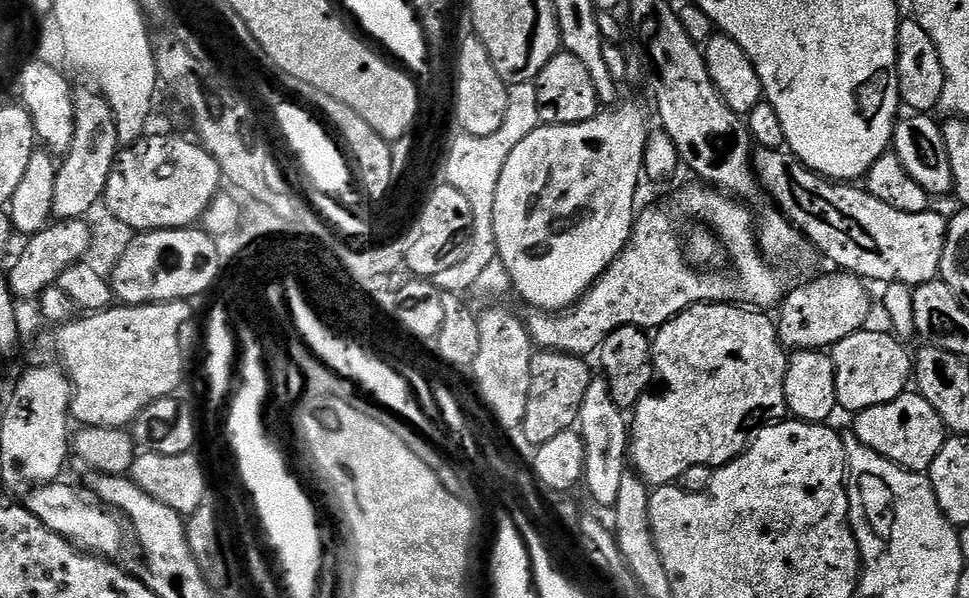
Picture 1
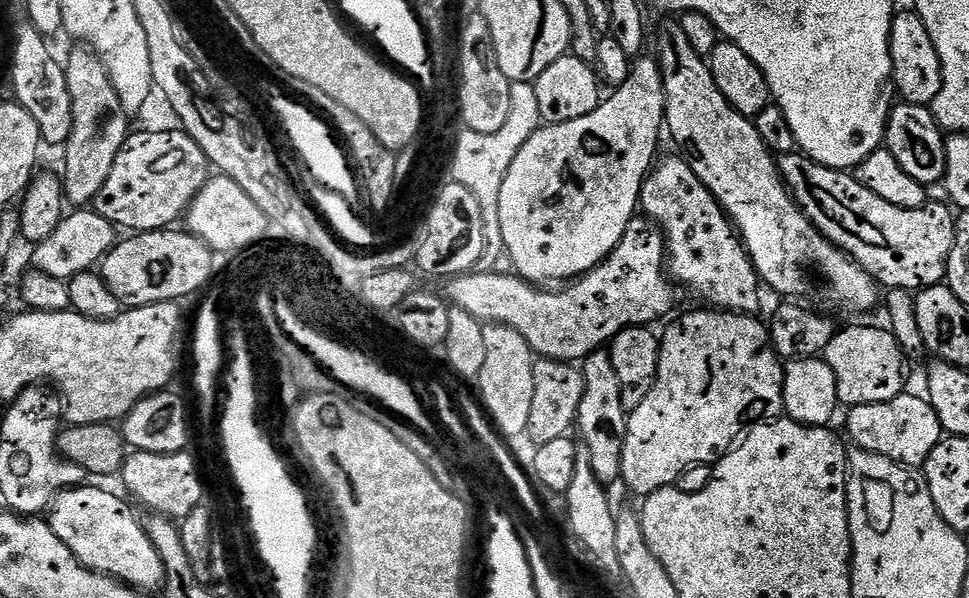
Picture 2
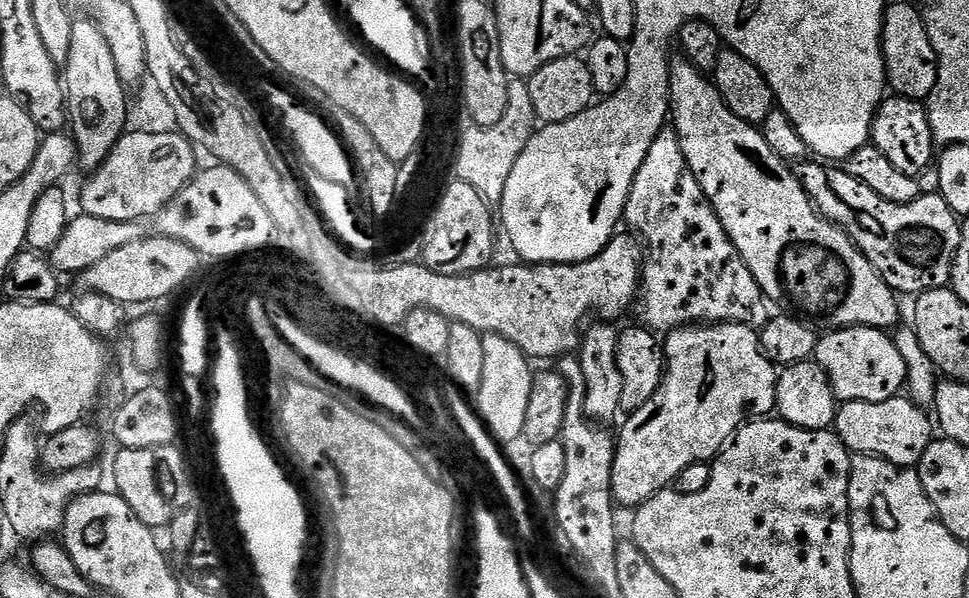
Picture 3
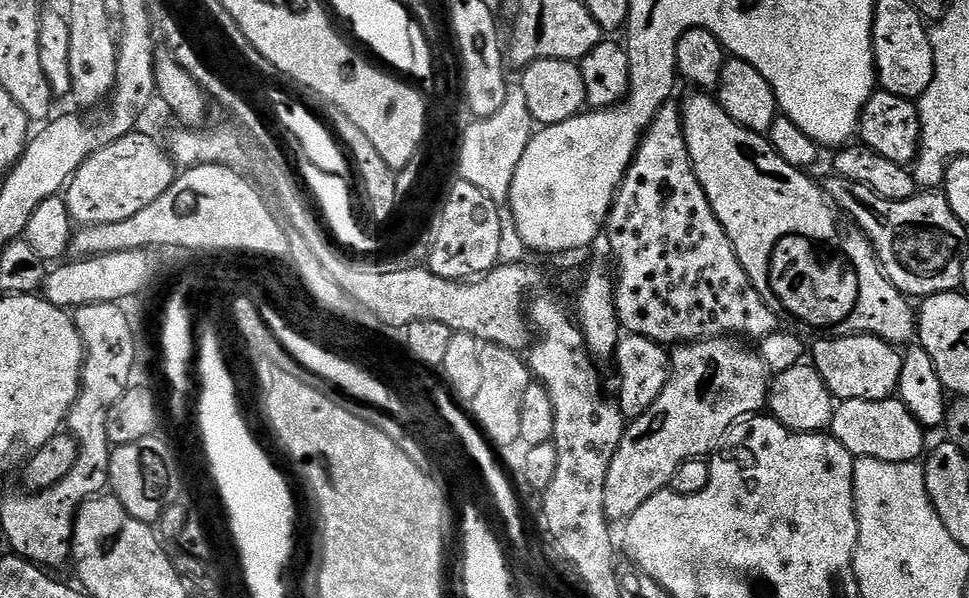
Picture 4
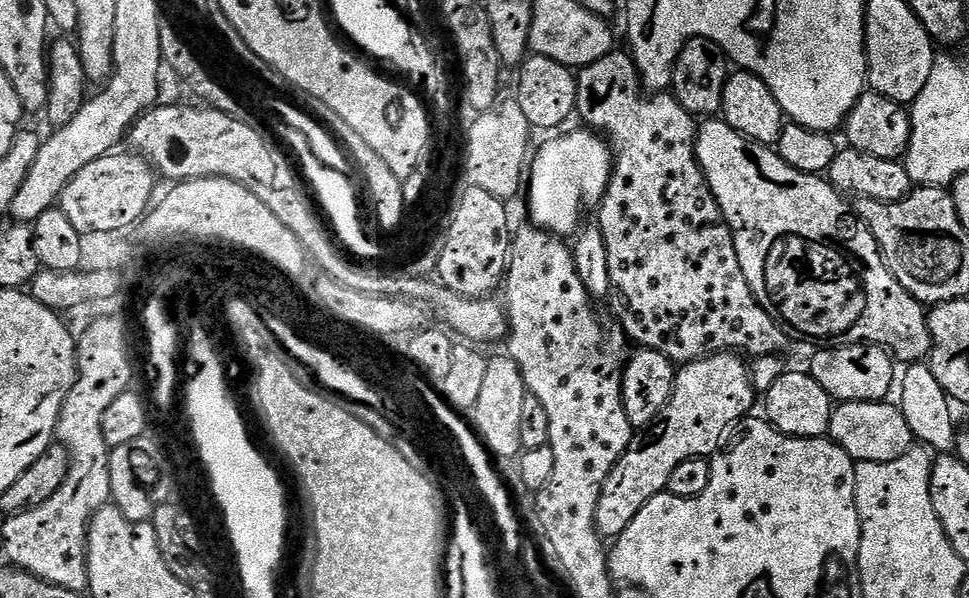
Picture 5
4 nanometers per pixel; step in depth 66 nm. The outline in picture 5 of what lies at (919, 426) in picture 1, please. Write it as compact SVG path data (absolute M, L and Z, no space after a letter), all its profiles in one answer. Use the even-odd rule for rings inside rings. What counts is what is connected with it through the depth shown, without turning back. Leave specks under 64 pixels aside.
M840 402L833 407L828 427L832 443L839 444L852 459L866 462L894 462L914 446L914 437L906 418L892 402Z

